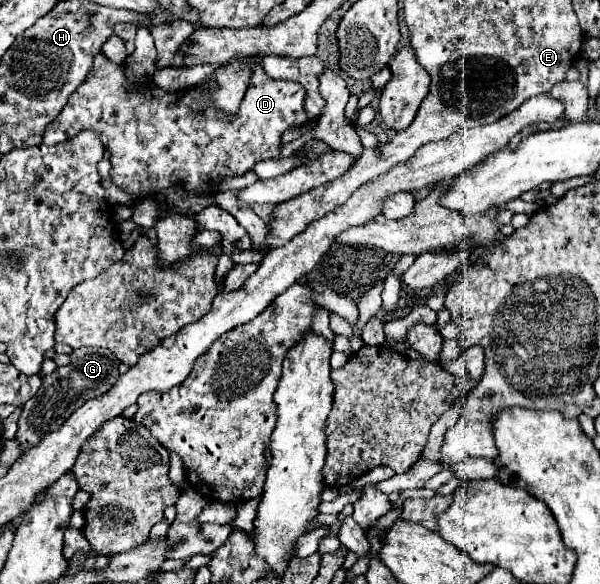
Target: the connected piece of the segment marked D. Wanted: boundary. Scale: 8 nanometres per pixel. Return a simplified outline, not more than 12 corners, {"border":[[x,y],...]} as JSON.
{"border":[[102,51],[46,127],[96,131],[112,181],[194,215],[280,157],[298,83],[250,69],[236,115]]}

